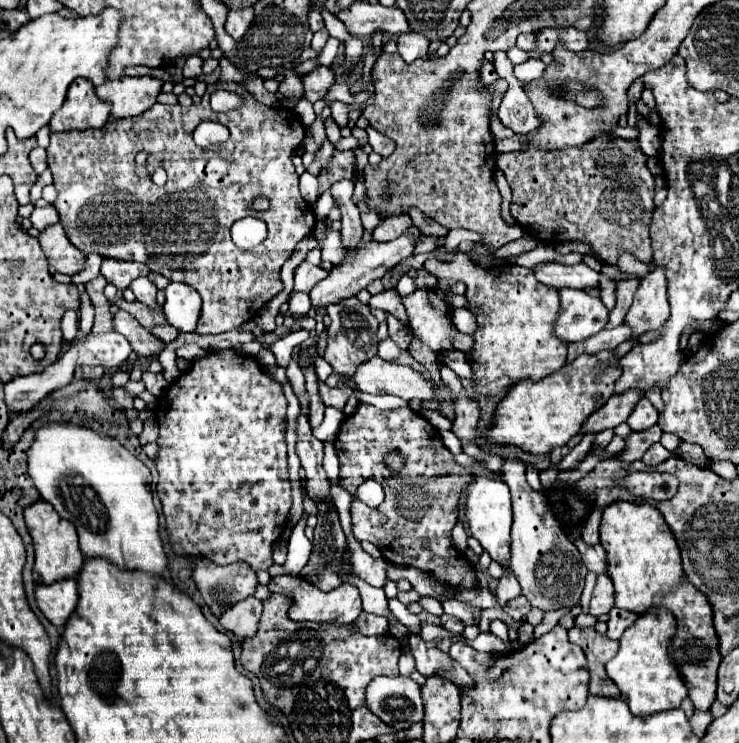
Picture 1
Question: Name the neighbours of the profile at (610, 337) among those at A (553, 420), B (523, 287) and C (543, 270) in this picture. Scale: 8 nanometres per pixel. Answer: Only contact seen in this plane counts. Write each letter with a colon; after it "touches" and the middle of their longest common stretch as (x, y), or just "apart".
A: touches (590, 354)
B: touches (566, 353)
C: apart

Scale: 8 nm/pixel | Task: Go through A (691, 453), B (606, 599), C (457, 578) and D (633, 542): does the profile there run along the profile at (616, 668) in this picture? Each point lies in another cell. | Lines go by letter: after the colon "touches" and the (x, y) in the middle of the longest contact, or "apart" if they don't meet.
A: apart
B: apart
C: apart
D: touches (670, 643)

